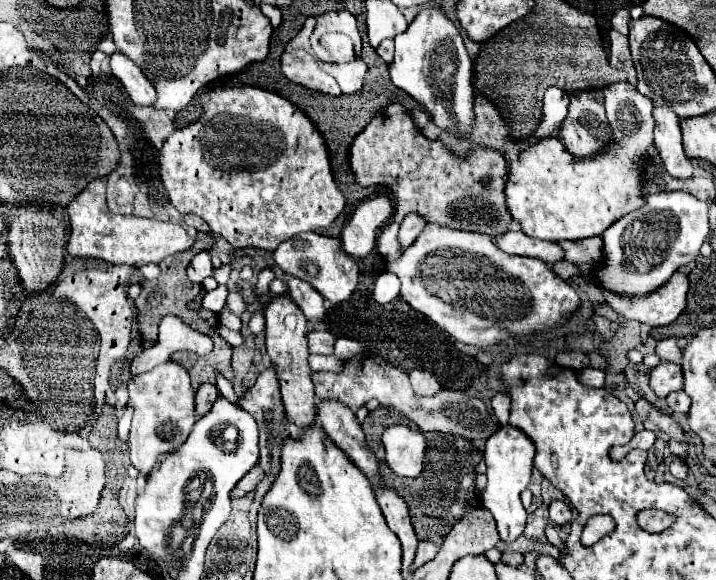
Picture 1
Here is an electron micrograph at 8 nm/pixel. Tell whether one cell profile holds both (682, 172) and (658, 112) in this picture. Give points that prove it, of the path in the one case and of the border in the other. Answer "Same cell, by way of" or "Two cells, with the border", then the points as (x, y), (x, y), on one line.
Same cell, by way of (678, 170)

